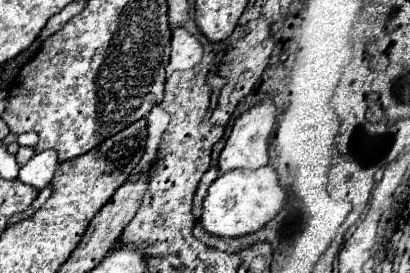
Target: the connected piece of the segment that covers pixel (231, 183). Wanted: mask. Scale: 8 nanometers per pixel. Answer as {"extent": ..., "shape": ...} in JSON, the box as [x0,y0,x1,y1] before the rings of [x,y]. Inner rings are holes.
{"extent":[201,165,285,237],"shape":[[[265,165],[257,171],[227,171],[225,175],[219,175],[207,191],[207,197],[203,201],[201,225],[211,235],[219,237],[241,237],[259,231],[281,211],[283,197],[285,193],[279,185],[279,175],[271,165]]]}

